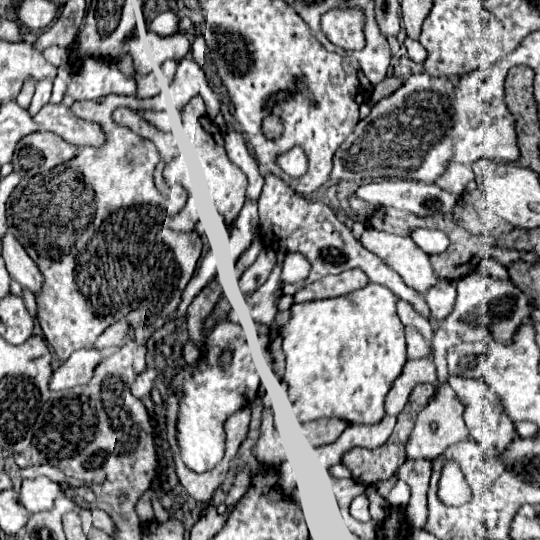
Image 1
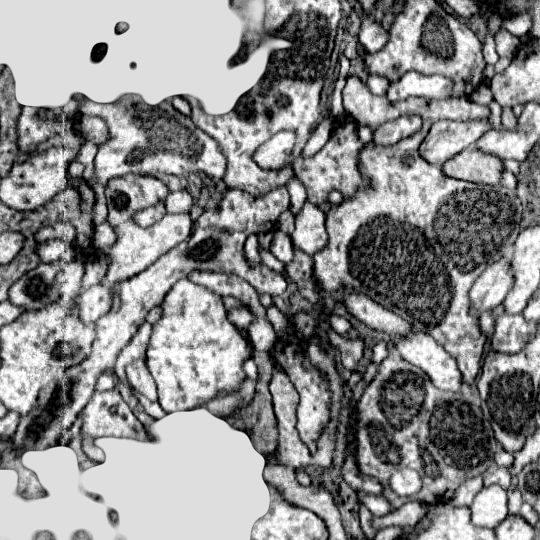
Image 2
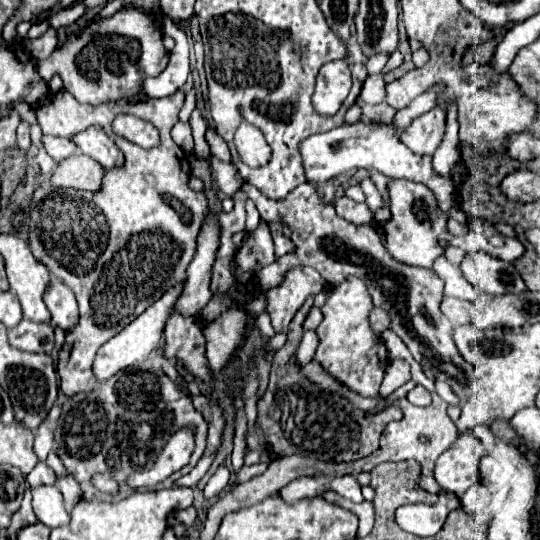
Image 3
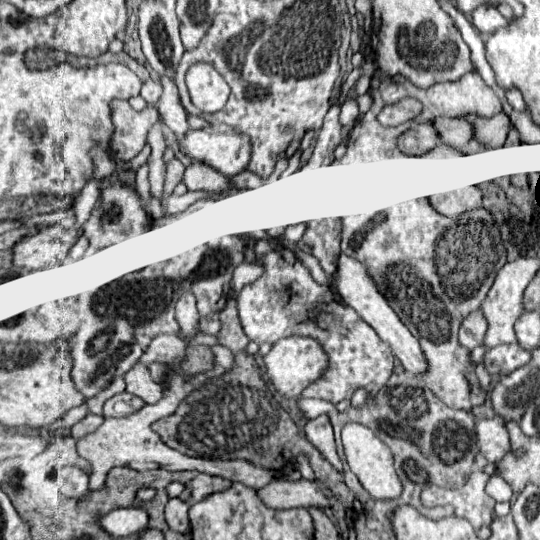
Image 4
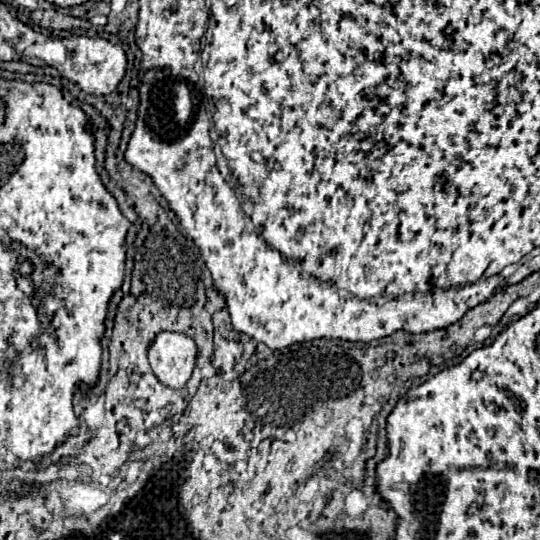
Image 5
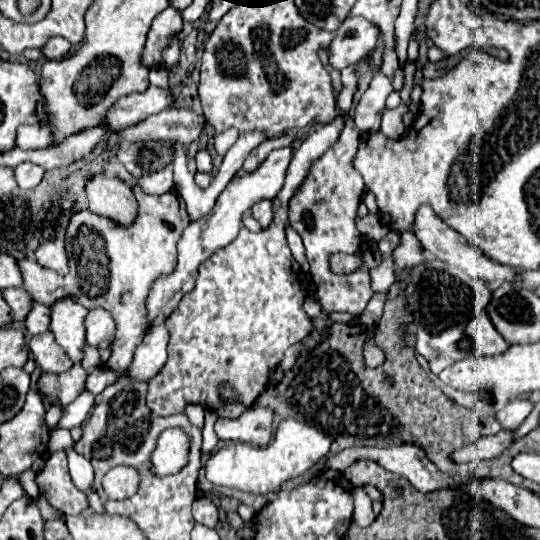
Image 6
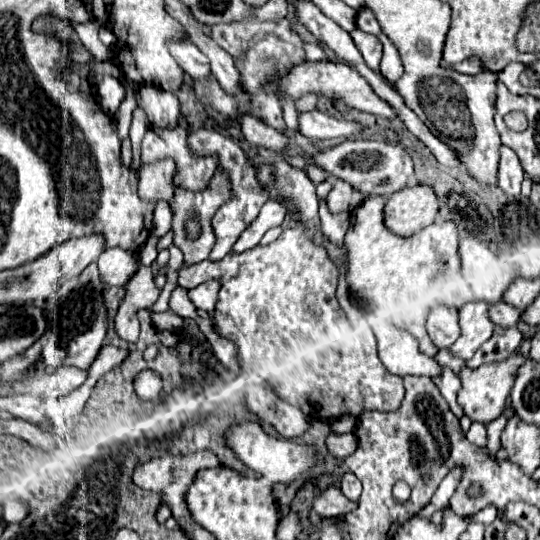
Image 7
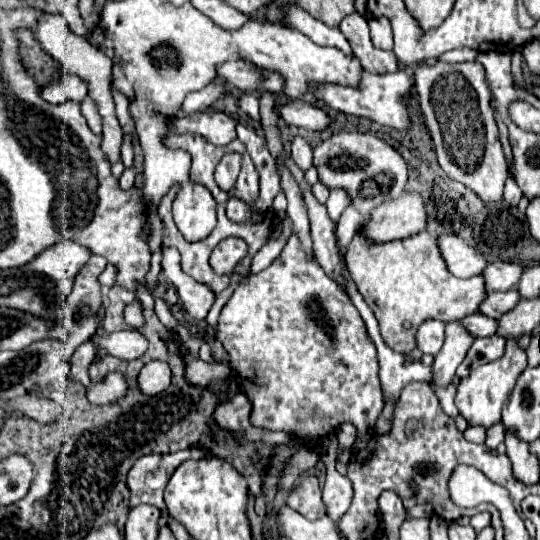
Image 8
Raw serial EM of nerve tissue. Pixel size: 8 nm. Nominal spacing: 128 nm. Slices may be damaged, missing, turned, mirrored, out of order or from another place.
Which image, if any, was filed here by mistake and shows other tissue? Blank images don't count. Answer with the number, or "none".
5

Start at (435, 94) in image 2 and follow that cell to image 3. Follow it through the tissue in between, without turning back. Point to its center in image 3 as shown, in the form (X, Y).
(172, 79)

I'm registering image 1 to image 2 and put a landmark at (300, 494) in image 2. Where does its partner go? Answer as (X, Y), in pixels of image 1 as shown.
(228, 517)

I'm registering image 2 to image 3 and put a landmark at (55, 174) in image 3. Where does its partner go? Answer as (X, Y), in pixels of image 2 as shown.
(484, 174)

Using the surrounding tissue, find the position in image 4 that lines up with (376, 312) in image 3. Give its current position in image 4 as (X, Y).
(163, 335)

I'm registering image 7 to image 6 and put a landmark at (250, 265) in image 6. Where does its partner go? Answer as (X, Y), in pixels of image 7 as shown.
(278, 270)

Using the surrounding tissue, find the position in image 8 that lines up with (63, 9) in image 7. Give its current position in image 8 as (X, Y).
(62, 30)

